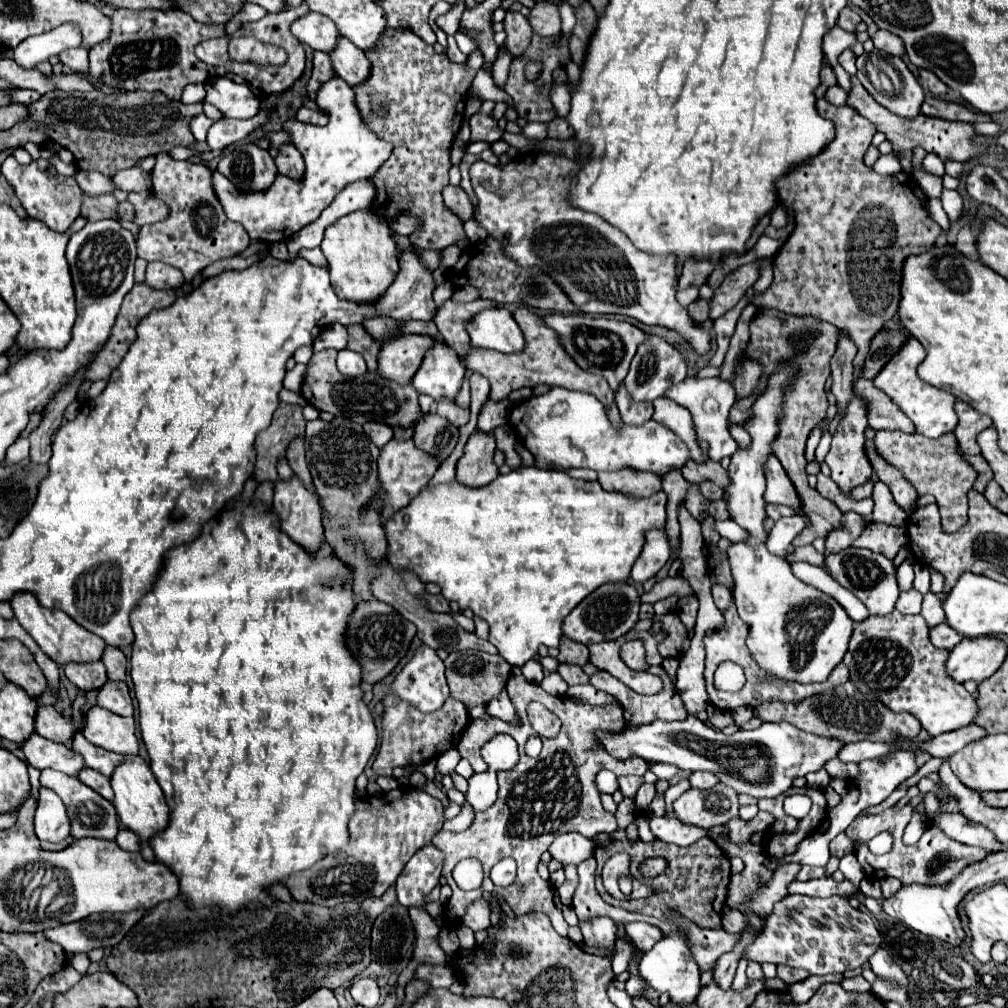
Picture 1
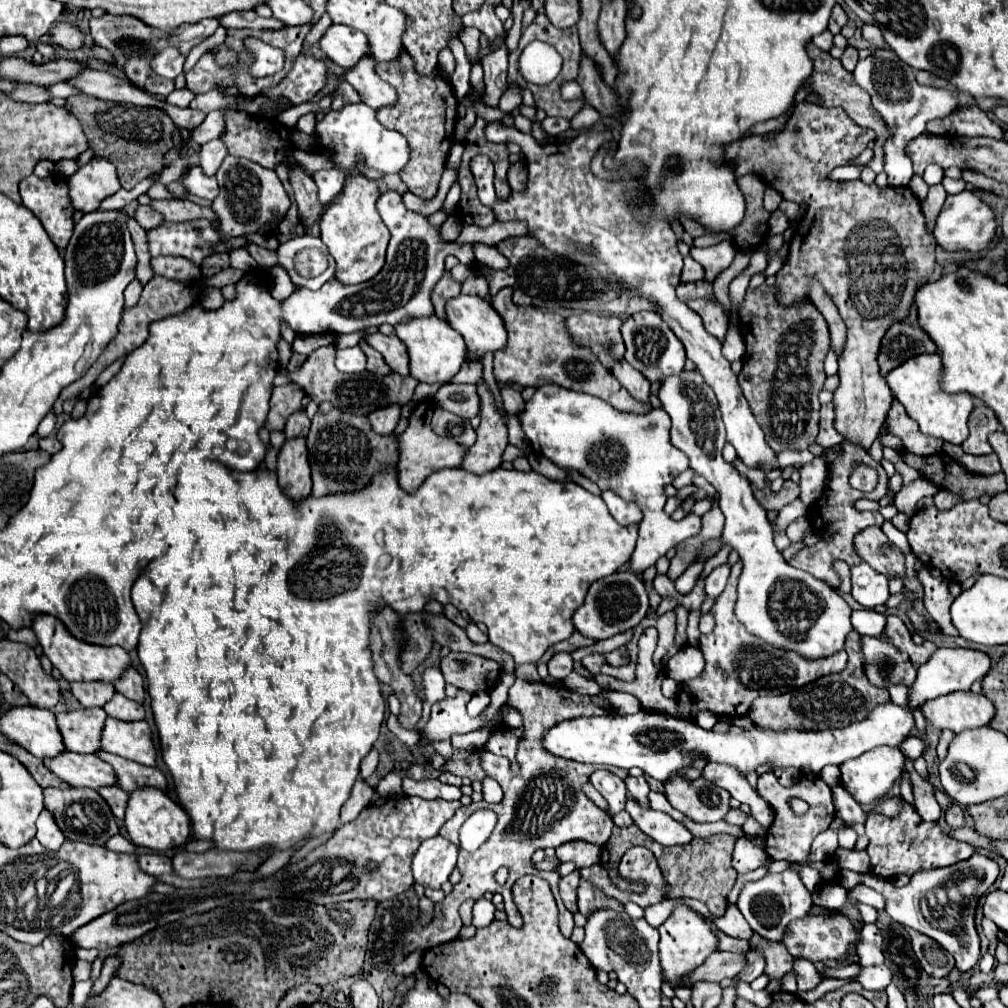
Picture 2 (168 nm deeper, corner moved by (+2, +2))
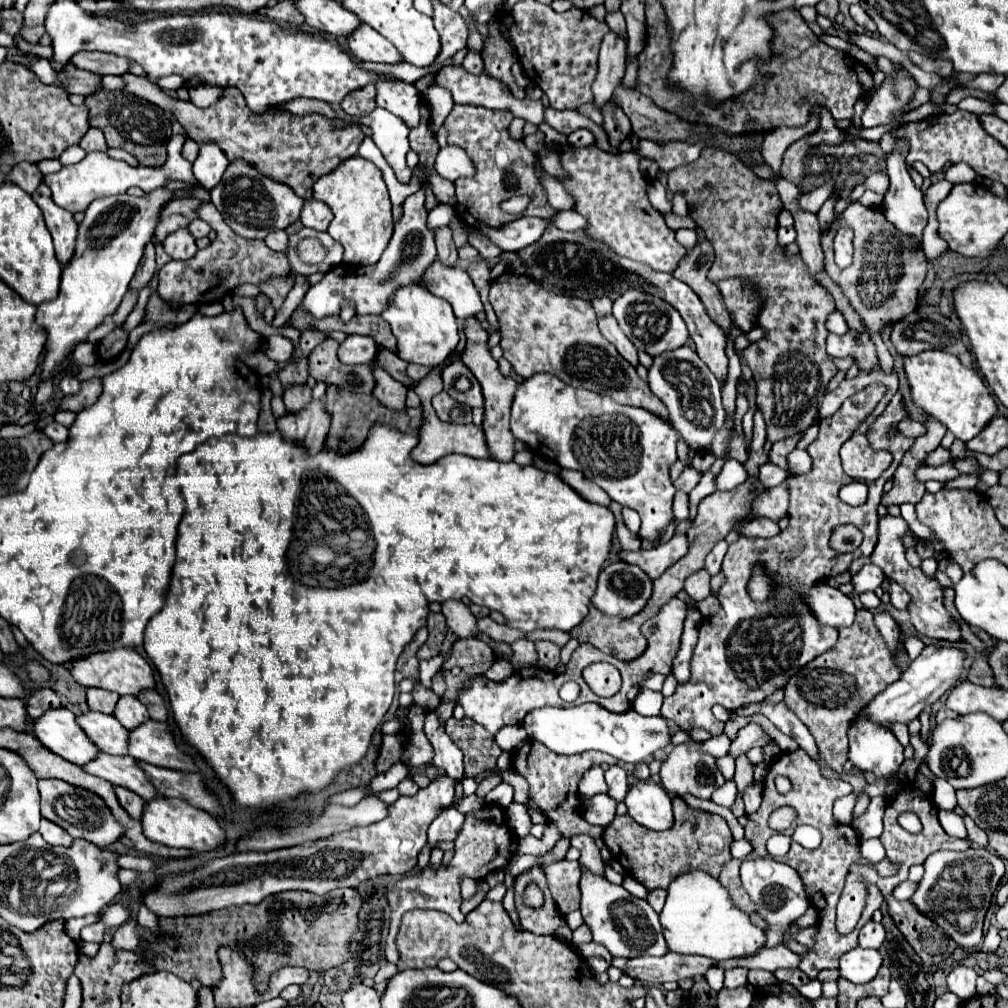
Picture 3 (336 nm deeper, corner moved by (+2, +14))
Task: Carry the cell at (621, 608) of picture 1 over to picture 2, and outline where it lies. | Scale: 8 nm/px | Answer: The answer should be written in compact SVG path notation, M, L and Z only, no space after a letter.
M618 570L590 586L584 604L576 610L572 620L580 634L594 640L604 640L618 632L626 632L638 626L638 622L646 616L646 612L648 612L648 594L642 578L632 570Z

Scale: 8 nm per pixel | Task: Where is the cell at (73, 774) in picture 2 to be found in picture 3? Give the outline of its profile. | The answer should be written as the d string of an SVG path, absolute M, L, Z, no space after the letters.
M98 752L94 760L80 768L92 776L108 780L114 786L124 786L142 796L144 800L150 800L158 794L144 776L144 772L138 768L136 760L130 756L112 756L106 752Z

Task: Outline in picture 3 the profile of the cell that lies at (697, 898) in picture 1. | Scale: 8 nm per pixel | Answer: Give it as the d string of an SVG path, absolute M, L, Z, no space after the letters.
M678 796L672 798L672 806L674 806L674 826L666 832L652 832L646 826L634 822L628 814L624 814L616 816L602 834L602 840L608 846L612 858L622 864L624 872L634 876L648 890L654 888L666 890L676 876L692 870L702 870L712 878L718 878L726 860L732 860L730 854L732 832L724 818L720 818L718 814L692 810Z

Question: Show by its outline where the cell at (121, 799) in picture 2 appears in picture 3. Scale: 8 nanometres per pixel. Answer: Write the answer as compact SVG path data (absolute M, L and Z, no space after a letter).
M114 786L114 792L116 792L116 796L118 796L120 806L122 806L132 818L140 820L140 818L142 818L142 806L144 806L144 800L142 800L138 794L134 794L134 792L130 792L130 790L122 788L122 786Z

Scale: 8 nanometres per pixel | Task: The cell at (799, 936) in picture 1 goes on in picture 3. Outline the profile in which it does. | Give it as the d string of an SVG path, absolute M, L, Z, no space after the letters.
M668 952L662 958L630 958L628 976L642 980L648 986L660 986L668 980L682 980L704 976L714 966L712 958L696 954Z

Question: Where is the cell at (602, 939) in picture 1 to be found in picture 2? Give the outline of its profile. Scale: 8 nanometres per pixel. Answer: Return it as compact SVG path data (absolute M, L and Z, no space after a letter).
M584 878L580 880L578 886L578 908L584 916L590 916L596 910L604 910L604 908L612 908L612 910L624 910L624 906L614 900L614 898L606 898L606 894L598 894L598 890L594 890L594 886L590 886L590 882L586 882Z

